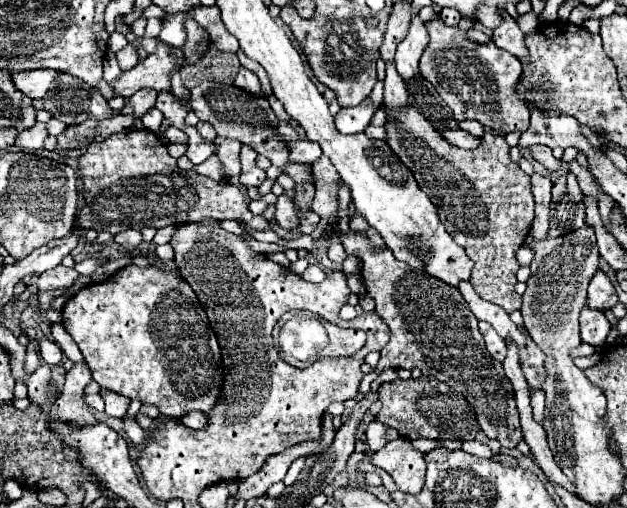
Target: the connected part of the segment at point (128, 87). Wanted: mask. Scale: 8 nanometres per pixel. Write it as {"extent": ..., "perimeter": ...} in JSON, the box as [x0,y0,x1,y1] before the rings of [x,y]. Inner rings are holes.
{"extent":[112,41,186,97],"perimeter":[[[158,41],[156,51],[148,59],[138,63],[134,69],[124,71],[122,77],[112,85],[114,91],[122,97],[132,97],[140,89],[170,91],[170,73],[178,71],[186,63],[182,47],[170,47],[168,43]]]}

